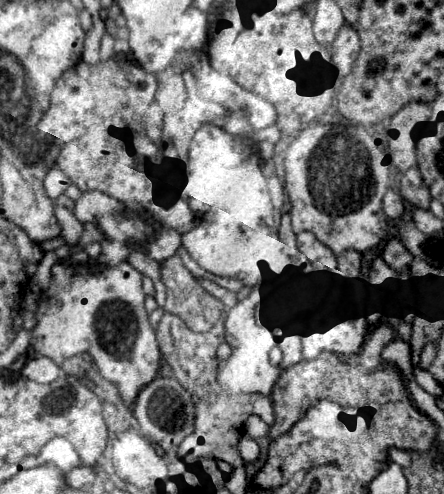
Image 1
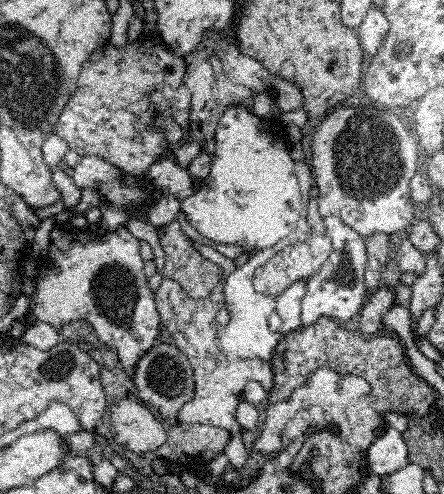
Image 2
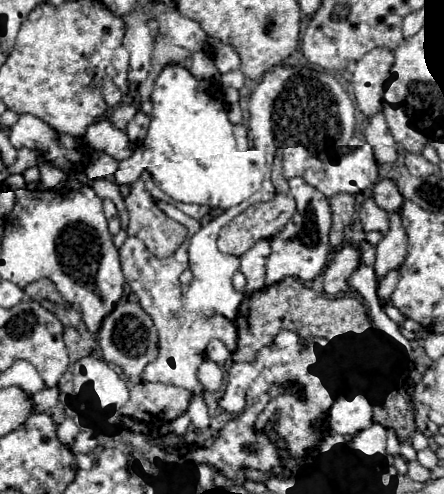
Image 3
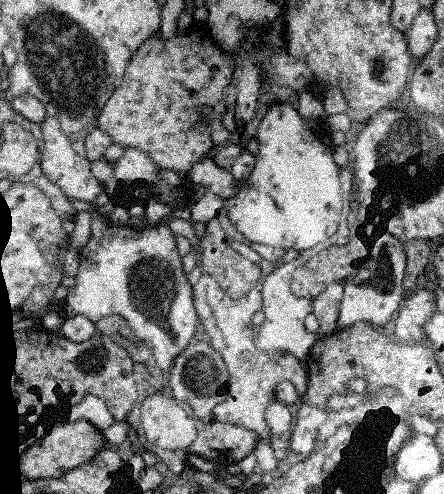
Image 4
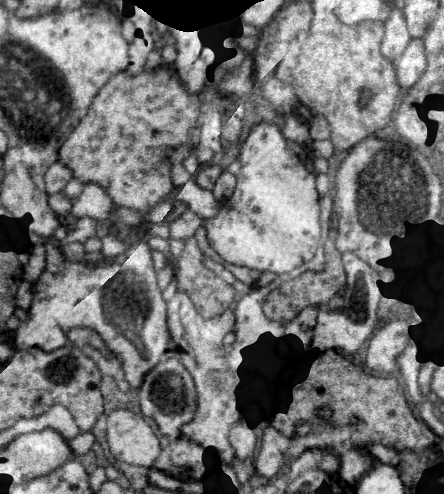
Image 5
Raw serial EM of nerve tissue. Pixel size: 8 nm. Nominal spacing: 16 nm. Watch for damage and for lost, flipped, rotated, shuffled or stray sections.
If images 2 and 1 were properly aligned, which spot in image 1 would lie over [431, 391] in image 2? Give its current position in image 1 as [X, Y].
[433, 426]

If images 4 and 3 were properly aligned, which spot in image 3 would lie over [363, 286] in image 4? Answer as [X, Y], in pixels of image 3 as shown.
[290, 242]

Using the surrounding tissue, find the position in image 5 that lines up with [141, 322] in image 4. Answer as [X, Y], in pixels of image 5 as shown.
[113, 336]

